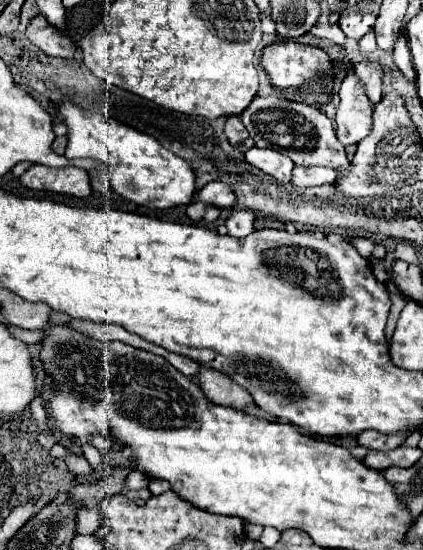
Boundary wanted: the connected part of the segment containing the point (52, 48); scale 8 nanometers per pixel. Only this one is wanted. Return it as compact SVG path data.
M44 16L32 18L32 22L26 28L26 38L38 46L42 52L48 52L50 56L60 56L60 58L72 58L76 46L68 42L68 38L60 38L48 22L44 22Z

